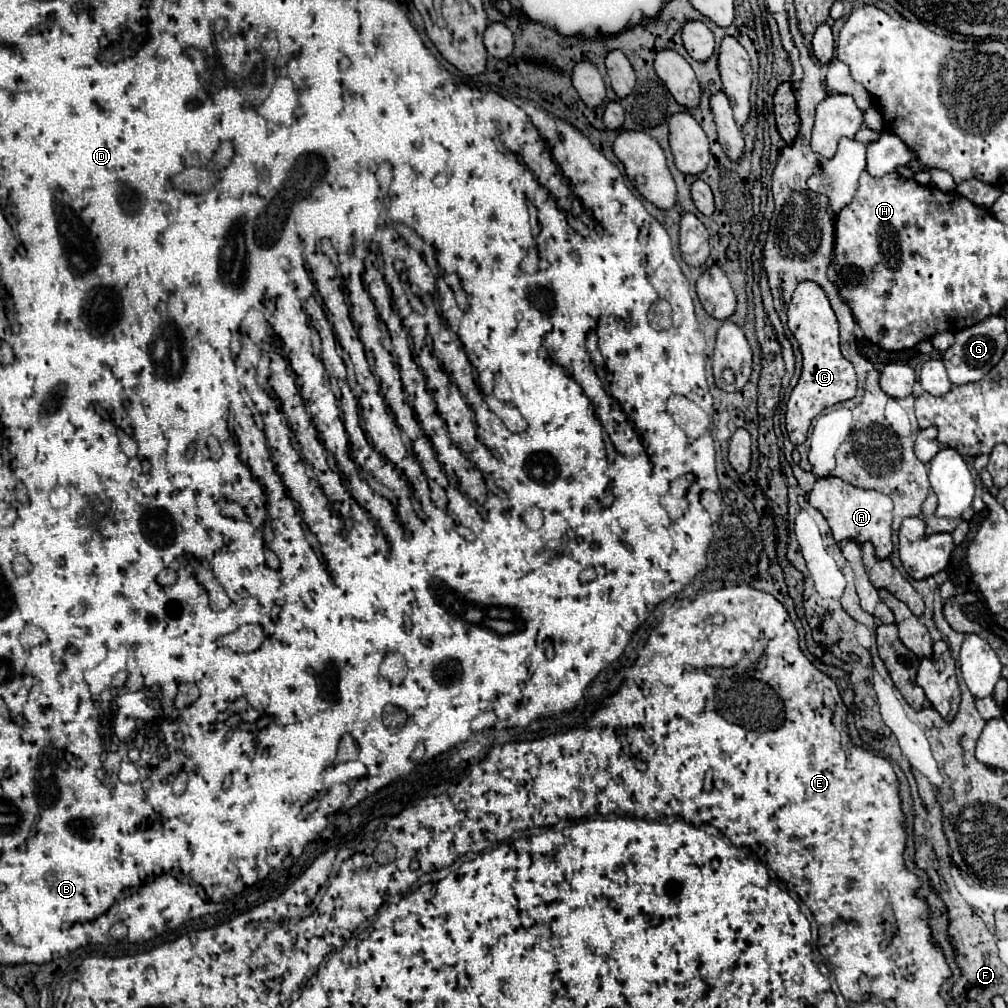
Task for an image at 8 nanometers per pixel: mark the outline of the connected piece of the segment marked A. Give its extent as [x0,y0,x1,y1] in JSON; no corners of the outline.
[808,476,894,560]

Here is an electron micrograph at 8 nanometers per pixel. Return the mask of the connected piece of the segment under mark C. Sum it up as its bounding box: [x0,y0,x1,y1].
[786,282,856,444]

